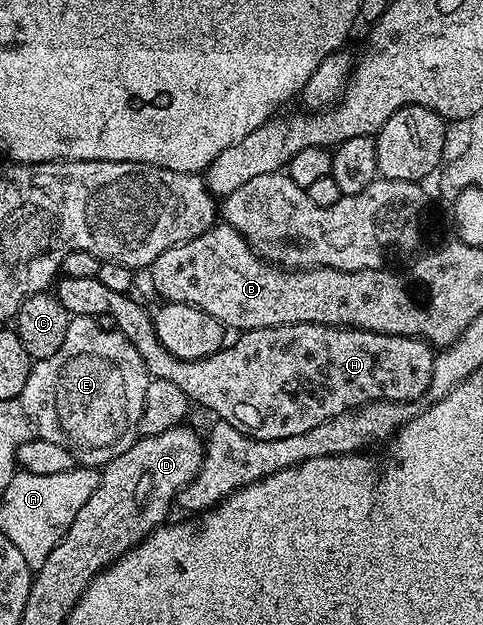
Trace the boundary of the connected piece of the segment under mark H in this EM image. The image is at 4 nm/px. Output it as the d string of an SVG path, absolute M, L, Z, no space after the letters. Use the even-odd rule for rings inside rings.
M97 277L59 278L56 294L72 317L112 314L117 330L140 353L151 377L172 381L172 385L184 389L191 404L207 407L221 422L254 439L296 437L296 433L308 433L308 429L376 399L393 403L421 400L434 372L436 351L423 339L328 327L325 323L257 327L241 332L235 343L227 342L208 357L177 359L160 345L151 312L146 312L137 298L112 293Z

